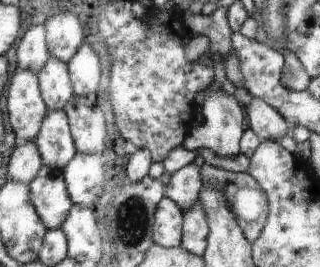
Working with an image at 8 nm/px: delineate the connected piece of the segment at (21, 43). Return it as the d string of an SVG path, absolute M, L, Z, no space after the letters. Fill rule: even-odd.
M44 25L30 26L18 41L16 48L18 70L32 70L38 75L38 72L44 68L44 64L50 58L46 33Z

